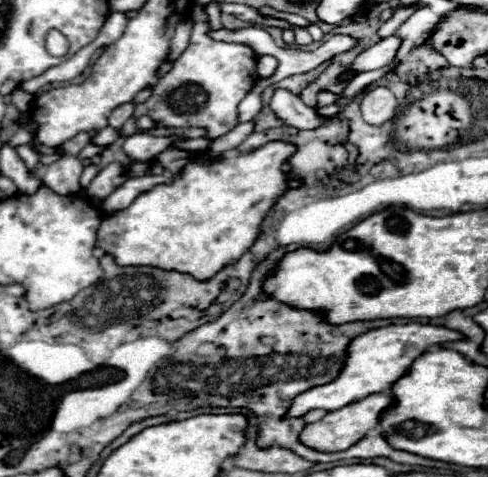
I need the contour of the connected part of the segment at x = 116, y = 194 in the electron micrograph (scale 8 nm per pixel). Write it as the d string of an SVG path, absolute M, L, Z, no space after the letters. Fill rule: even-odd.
M146 174L142 177L127 179L123 185L119 185L105 201L103 201L103 211L105 213L115 213L123 207L127 207L139 193L149 191L151 187L159 184L169 184L172 179L166 175Z

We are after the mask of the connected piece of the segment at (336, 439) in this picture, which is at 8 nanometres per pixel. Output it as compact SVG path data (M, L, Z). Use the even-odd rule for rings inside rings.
M373 393L365 399L359 399L355 403L349 403L345 405L343 409L337 409L337 411L331 411L327 413L323 419L315 421L315 423L307 423L305 429L301 431L299 435L299 441L305 445L305 447L311 447L315 451L343 451L343 449L349 449L351 445L355 445L363 435L367 435L371 429L375 429L379 425L379 415L381 411L391 405L393 399L389 393Z

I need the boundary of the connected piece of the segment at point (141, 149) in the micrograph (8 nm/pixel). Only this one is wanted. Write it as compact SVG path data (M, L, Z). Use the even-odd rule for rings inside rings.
M139 131L135 135L125 137L123 151L129 157L129 161L149 161L155 155L163 153L175 139L177 137L153 137L149 133Z

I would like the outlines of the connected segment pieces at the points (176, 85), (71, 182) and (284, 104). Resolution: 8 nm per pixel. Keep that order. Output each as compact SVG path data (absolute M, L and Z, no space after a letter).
M193 5L191 11L191 21L193 21L193 33L189 47L185 53L171 65L171 69L161 77L161 81L153 87L151 97L143 103L147 109L147 115L161 127L203 127L207 131L207 139L217 139L223 133L231 131L237 123L237 105L239 101L253 89L253 85L259 81L257 75L257 55L251 51L251 47L241 45L241 43L223 43L223 41L213 41L207 35L205 27L205 15L201 11L201 5Z
M63 155L55 163L41 167L39 175L51 191L59 195L75 195L81 189L79 185L81 171L83 171L83 163L77 157Z
M277 89L271 97L271 109L273 113L289 127L297 129L315 129L319 127L325 119L321 119L315 109L307 107L299 95L287 91L287 89Z

